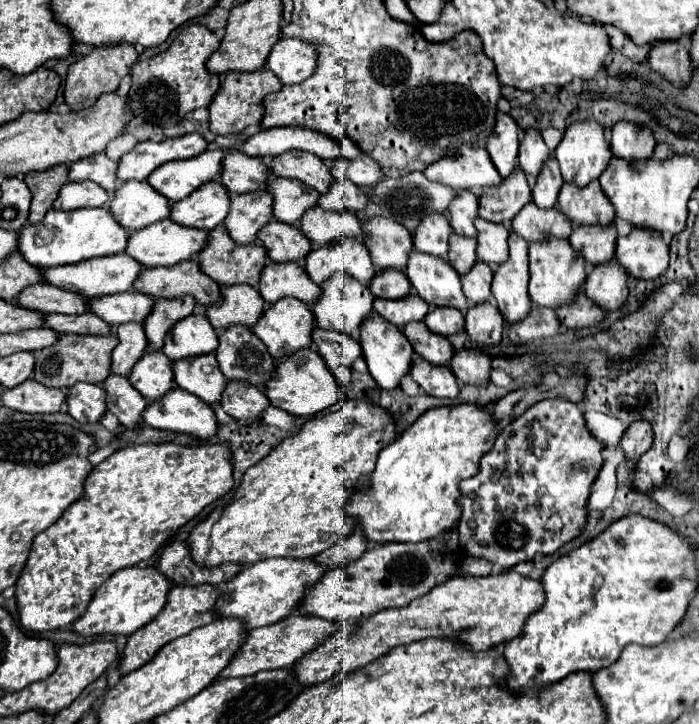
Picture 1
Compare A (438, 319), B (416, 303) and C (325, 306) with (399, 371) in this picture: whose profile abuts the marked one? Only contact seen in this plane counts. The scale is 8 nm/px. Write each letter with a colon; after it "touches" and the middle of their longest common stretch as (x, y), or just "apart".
A: apart
B: touches (387, 321)
C: touches (363, 325)

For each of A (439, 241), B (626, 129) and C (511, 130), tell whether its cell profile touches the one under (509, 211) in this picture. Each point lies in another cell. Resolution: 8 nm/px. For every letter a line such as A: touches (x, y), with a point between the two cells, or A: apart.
A: apart
B: apart
C: touches (511, 172)

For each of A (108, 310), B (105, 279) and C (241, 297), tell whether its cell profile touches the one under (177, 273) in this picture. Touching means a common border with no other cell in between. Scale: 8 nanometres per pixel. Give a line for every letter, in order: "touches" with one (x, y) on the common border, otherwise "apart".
A: touches (145, 293)
B: touches (137, 278)
C: touches (217, 300)

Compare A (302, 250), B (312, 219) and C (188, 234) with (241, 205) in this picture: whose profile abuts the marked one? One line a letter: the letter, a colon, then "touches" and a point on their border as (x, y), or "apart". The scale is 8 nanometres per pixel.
A: touches (262, 228)
B: apart
C: apart

